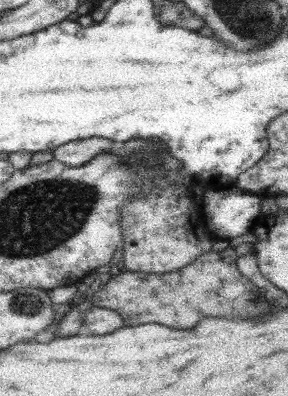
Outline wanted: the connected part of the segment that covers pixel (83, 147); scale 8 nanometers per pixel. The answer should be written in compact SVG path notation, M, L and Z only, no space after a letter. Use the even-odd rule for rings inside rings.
M84 138L56 146L51 151L54 160L66 166L77 167L82 166L108 148L110 148L108 138Z

